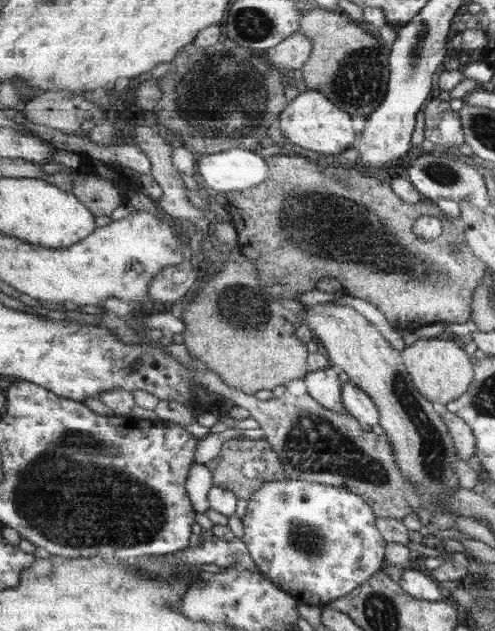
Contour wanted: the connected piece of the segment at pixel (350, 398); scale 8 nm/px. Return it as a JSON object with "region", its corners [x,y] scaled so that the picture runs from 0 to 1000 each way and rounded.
{"region":[[[707,604],[691,609],[691,632],[697,648],[731,672],[764,674],[770,653],[762,639],[721,609]]]}

